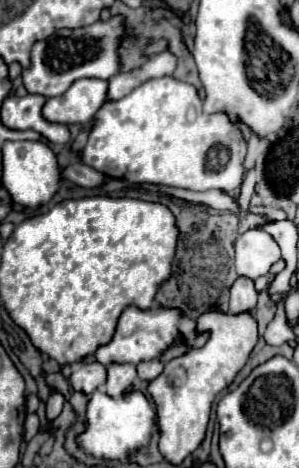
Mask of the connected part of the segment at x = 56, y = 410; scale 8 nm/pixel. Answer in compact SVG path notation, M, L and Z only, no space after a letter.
M62 393L50 395L50 399L46 401L46 419L48 419L48 423L52 423L62 413L62 405L64 405Z

